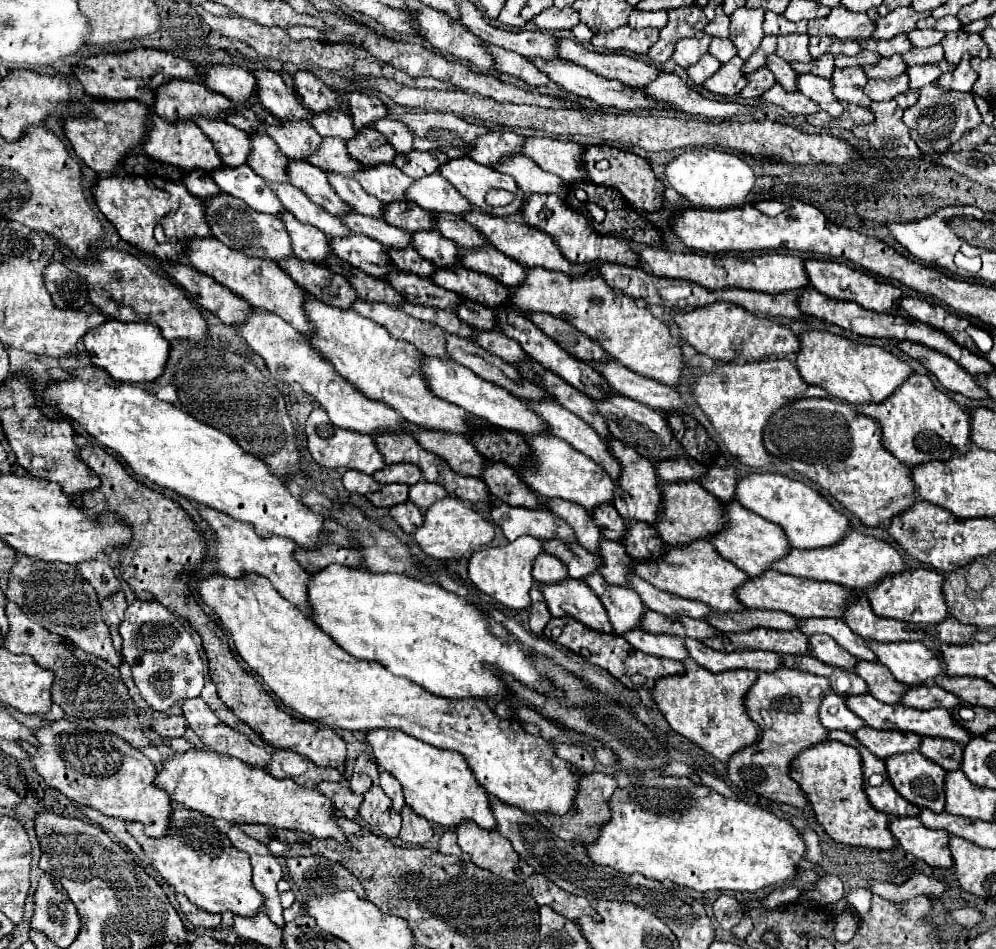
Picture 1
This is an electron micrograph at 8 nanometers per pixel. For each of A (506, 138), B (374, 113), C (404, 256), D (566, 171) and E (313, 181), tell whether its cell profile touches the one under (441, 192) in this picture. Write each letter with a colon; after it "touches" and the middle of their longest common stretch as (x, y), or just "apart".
A: apart
B: apart
C: apart
D: apart
E: apart

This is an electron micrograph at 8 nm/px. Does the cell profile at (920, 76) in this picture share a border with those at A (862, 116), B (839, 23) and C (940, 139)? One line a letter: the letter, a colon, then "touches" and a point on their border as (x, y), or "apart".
A: apart
B: apart
C: touches (926, 85)

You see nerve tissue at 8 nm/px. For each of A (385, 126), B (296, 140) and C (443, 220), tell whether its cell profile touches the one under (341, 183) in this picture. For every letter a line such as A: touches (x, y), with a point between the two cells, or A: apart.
A: apart
B: apart
C: apart

